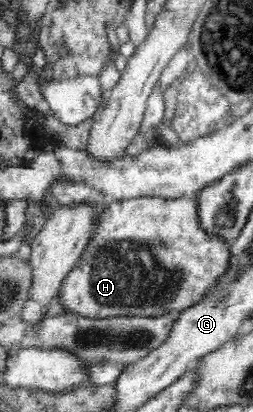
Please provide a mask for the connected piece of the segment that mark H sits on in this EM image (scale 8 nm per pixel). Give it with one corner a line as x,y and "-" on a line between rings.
197,196
109,199
91,243
75,268
63,278
59,300
65,310
86,318
154,318
165,313
181,314
218,289
219,280
231,270
232,246
227,238
203,227

